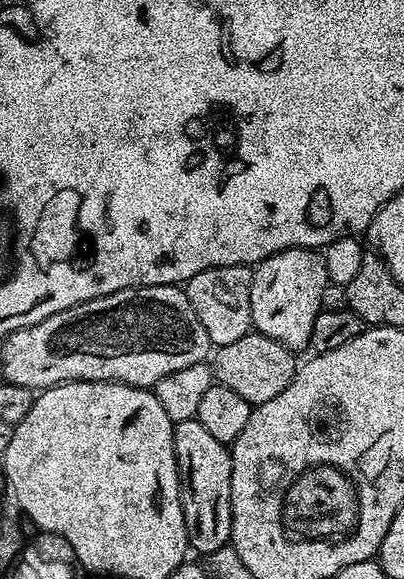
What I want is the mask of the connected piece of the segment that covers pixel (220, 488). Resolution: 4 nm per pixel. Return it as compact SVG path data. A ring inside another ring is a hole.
M197 418L174 426L174 453L178 463L178 489L182 491L182 509L186 543L191 549L211 554L229 545L232 534L232 462L230 448L216 442Z

